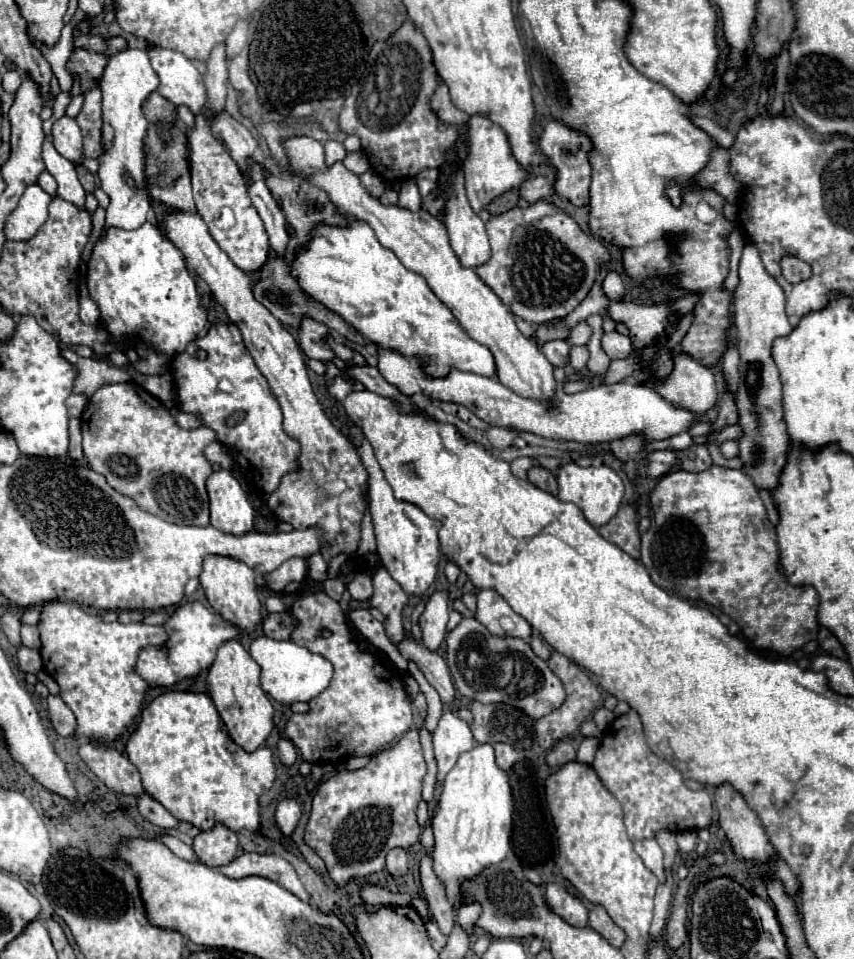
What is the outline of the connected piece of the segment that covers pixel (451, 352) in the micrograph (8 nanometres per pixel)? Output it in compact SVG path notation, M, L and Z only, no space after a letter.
M355 221L347 227L329 227L323 223L317 225L309 247L293 261L291 273L313 299L323 303L327 309L339 313L361 335L365 335L365 339L373 341L383 349L397 351L405 357L419 357L423 361L431 361L431 377L447 377L451 369L483 377L495 377L493 353L465 333L451 309L441 303L429 289L427 281L421 275L411 273L391 249L385 249L367 223Z

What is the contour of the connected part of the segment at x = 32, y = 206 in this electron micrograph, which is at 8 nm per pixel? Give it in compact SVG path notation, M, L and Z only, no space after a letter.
M31 183L19 199L17 209L5 221L5 237L13 241L31 239L47 221L47 207L51 199L53 197L47 191L43 191L37 183Z

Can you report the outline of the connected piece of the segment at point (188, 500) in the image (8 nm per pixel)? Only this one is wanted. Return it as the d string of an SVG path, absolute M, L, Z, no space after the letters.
M127 381L127 383L107 383L95 391L95 395L89 399L81 415L81 431L83 431L83 453L85 459L89 461L89 467L105 475L109 485L113 485L113 489L117 489L121 495L131 497L141 509L169 523L209 525L209 499L205 481L209 473L213 473L213 469L211 463L205 459L203 451L207 443L217 441L217 433L211 427L181 429L171 411L159 399L155 399L135 381Z

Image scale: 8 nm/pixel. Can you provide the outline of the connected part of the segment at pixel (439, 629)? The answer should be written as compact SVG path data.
M435 591L429 595L425 611L419 617L419 625L423 631L423 645L433 651L437 651L437 647L447 635L449 605L451 605L449 591Z

